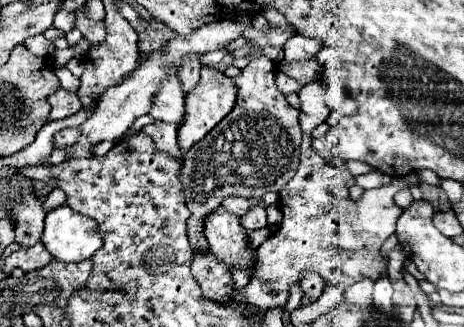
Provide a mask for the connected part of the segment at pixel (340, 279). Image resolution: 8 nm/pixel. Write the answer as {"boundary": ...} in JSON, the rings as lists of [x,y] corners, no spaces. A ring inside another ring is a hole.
{"boundary":[[[318,81],[308,83],[298,91],[298,97],[302,101],[302,155],[294,179],[284,189],[284,197],[280,191],[278,207],[284,213],[284,221],[256,249],[256,253],[260,255],[260,263],[256,263],[256,275],[252,275],[250,283],[242,291],[234,291],[232,295],[236,303],[248,303],[262,311],[284,307],[290,297],[290,285],[298,285],[304,271],[318,273],[326,285],[338,287],[350,287],[360,279],[376,281],[380,277],[386,277],[388,257],[382,253],[382,243],[396,231],[396,221],[402,215],[402,207],[394,203],[394,193],[400,187],[406,187],[400,177],[394,177],[390,185],[364,191],[364,197],[358,201],[346,199],[349,198],[347,181],[352,178],[347,167],[332,167],[330,163],[320,159],[310,145],[312,129],[324,123],[328,117],[324,85]]]}

